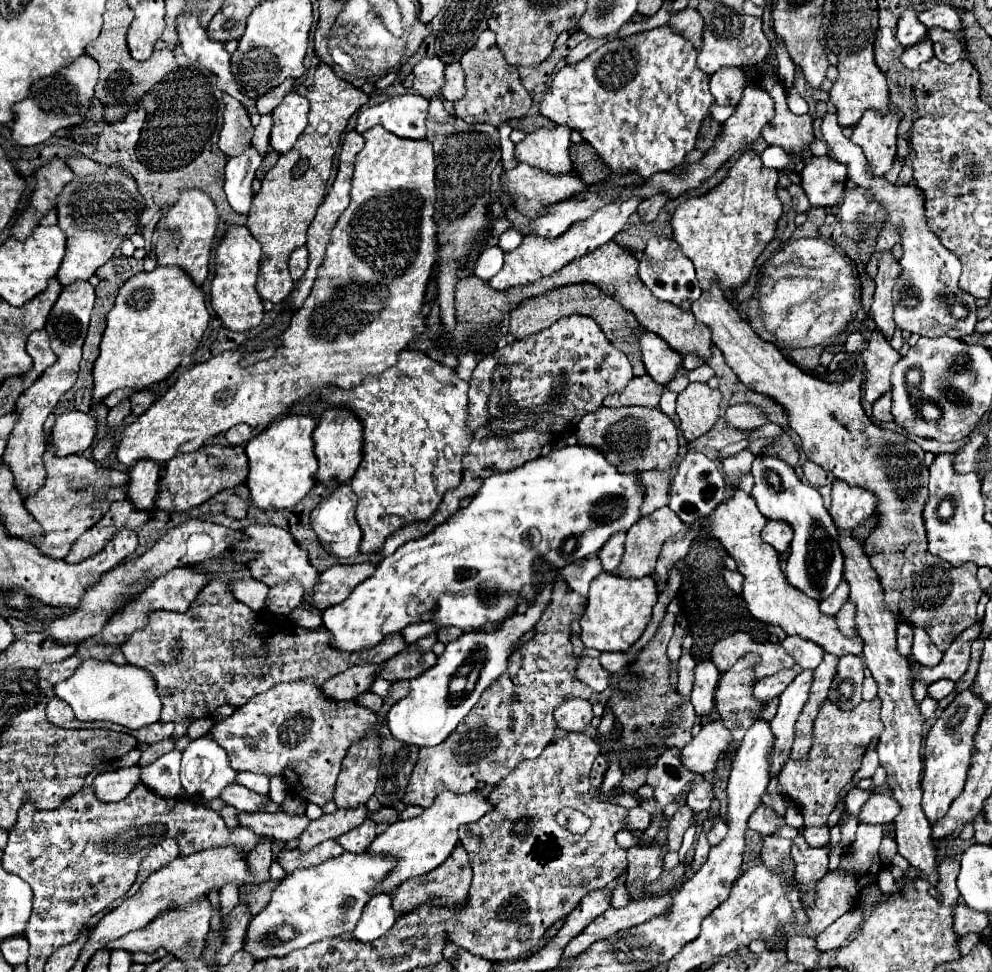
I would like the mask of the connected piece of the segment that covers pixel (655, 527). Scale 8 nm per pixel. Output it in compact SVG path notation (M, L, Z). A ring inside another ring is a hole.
M668 506L656 510L654 514L646 516L646 518L640 518L640 522L636 522L636 526L632 526L632 530L626 532L626 546L624 546L624 556L622 556L622 562L618 566L618 576L624 576L624 578L642 578L642 576L648 576L652 574L654 570L654 564L660 556L660 550L662 550L662 544L678 534L678 532L686 532L692 524L684 524Z

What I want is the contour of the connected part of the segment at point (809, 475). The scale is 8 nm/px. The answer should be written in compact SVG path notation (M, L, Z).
M806 462L806 464L804 464L804 476L806 476L806 480L808 480L814 488L826 486L826 484L832 484L832 482L834 482L834 476L832 476L830 472L822 470L822 468L820 468L818 464L814 464L814 462Z

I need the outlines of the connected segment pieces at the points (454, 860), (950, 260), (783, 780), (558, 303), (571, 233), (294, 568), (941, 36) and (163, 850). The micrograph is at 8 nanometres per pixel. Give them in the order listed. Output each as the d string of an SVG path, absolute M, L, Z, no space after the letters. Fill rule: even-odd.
M458 844L456 850L450 854L448 862L444 862L444 866L438 866L436 870L432 870L432 874L424 874L424 878L412 878L400 884L392 894L392 902L394 902L392 906L396 906L400 914L408 914L422 904L432 904L436 908L460 906L460 904L466 904L470 882L472 882L472 866L466 850Z
M828 112L824 114L822 134L824 134L824 140L826 140L828 148L832 150L834 158L848 166L848 176L858 186L870 190L872 196L876 198L876 202L884 208L884 222L892 222L902 236L902 248L904 248L904 254L900 258L902 274L898 276L896 286L894 286L894 302L896 302L894 320L896 320L896 324L902 330L908 330L918 336L928 336L928 338L950 336L950 338L960 340L960 338L972 334L974 326L976 326L976 298L972 298L970 294L964 294L958 288L960 260L956 258L956 254L952 254L948 248L944 248L942 242L938 240L938 236L928 230L926 216L924 216L924 196L920 194L920 188L916 188L914 184L896 186L896 184L890 184L884 176L882 178L872 176L872 170L870 170L868 160L864 158L864 152L860 150L860 146L852 144L842 134L842 128L836 122L836 114L828 114ZM910 296L920 298L920 304L916 308L904 306L904 300ZM954 304L968 308L968 316L962 320L956 320L952 316Z
M880 698L872 702L860 702L854 710L838 710L832 702L824 702L814 720L812 728L812 748L806 760L790 760L778 776L778 790L788 794L804 816L804 838L810 846L826 846L830 840L830 830L826 820L836 806L840 790L852 780L862 764L862 756L872 738L884 730L880 720Z
M570 284L570 286L562 286L556 290L550 290L538 298L528 298L524 300L516 310L512 310L510 314L510 334L520 340L526 336L532 336L548 326L552 326L554 322L558 322L560 318L572 316L572 314L582 314L582 316L590 316L598 322L598 326L602 328L604 336L614 344L614 348L618 348L620 352L624 352L634 368L634 376L644 376L644 364L640 358L640 348L638 348L638 336L640 332L644 332L644 328L638 324L638 320L634 318L632 312L624 310L620 304L616 304L616 300L608 294L604 294L598 286L594 284Z
M630 198L626 202L612 202L604 208L600 208L588 220L574 224L566 234L562 234L560 238L554 238L554 240L544 240L544 238L538 238L538 236L526 236L516 250L504 254L504 266L490 280L490 286L496 288L496 290L506 290L506 288L512 288L512 286L518 286L518 284L532 284L532 282L536 282L544 276L550 276L552 272L564 268L574 258L584 256L584 254L596 250L598 246L610 242L626 226L628 216L636 212L638 204L640 204L638 198Z
M252 524L248 528L242 530L244 540L236 542L236 546L232 546L232 550L248 550L254 552L256 558L252 562L248 562L248 568L252 572L252 576L260 582L264 582L266 586L276 586L288 580L298 580L306 594L312 594L312 586L318 582L318 572L314 570L314 566L308 560L308 552L302 550L294 538L290 536L290 532L286 532L284 528L278 528L274 524Z
M930 28L928 38L934 44L934 56L946 64L954 64L962 56L962 42L944 28Z
M164 840L162 844L154 846L154 848L150 850L150 854L144 858L144 862L140 864L140 872L138 872L134 890L138 890L138 886L140 886L150 874L154 874L156 870L160 870L162 866L166 866L166 864L172 862L174 858L178 858L178 844L176 844L176 840Z

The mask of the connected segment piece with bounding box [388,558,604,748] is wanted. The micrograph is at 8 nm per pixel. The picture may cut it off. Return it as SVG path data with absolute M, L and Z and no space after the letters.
M586 558L580 562L568 564L552 576L552 580L540 592L540 598L536 598L536 602L528 606L526 614L514 614L512 618L506 618L494 632L472 630L472 632L464 632L458 640L448 642L446 650L442 652L442 656L438 656L436 664L432 668L428 668L424 674L410 680L408 696L390 708L388 728L390 728L392 736L398 742L414 744L420 748L436 746L436 744L444 742L448 738L448 734L454 732L454 728L460 724L460 720L476 706L480 694L492 682L496 682L496 678L500 678L504 674L504 670L508 666L508 658L512 656L514 648L520 644L520 638L528 630L532 630L532 626L540 620L542 610L546 610L546 606L550 604L552 586L556 584L556 580L562 578L574 592L588 596L590 582L602 572L604 570L602 570L602 564L598 558Z

